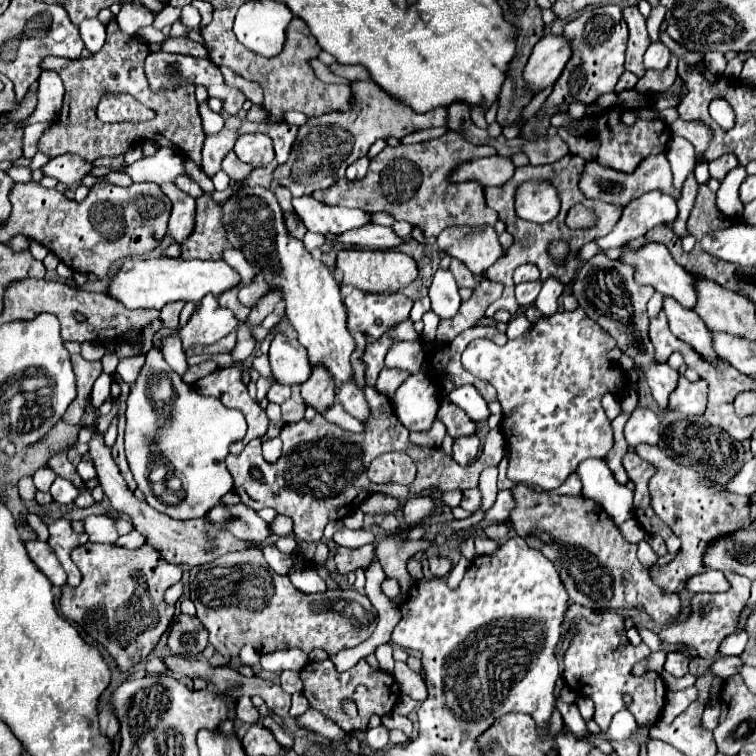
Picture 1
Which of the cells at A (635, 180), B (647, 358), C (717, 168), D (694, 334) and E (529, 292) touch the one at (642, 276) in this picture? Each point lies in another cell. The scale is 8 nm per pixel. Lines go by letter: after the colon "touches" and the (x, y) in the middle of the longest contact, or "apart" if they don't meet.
A: apart
B: touches (634, 275)
C: apart
D: touches (679, 303)
E: apart

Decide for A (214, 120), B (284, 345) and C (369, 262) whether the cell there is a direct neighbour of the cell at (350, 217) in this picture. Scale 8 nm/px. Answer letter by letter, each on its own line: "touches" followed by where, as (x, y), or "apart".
A: apart
B: apart
C: apart

